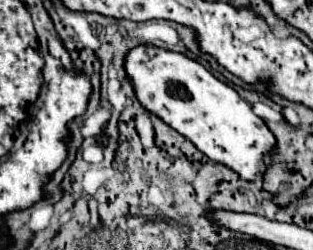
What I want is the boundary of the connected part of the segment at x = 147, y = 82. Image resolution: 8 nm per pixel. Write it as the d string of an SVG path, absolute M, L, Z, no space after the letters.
M144 44L128 50L124 70L144 110L194 142L210 160L230 166L244 180L258 180L266 152L272 150L276 140L234 88L214 78L200 62L184 54Z

